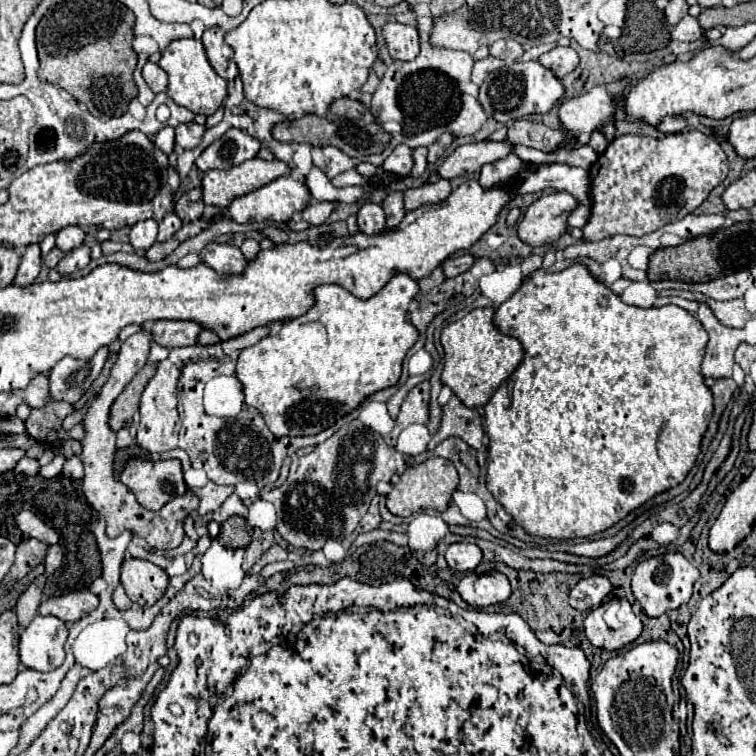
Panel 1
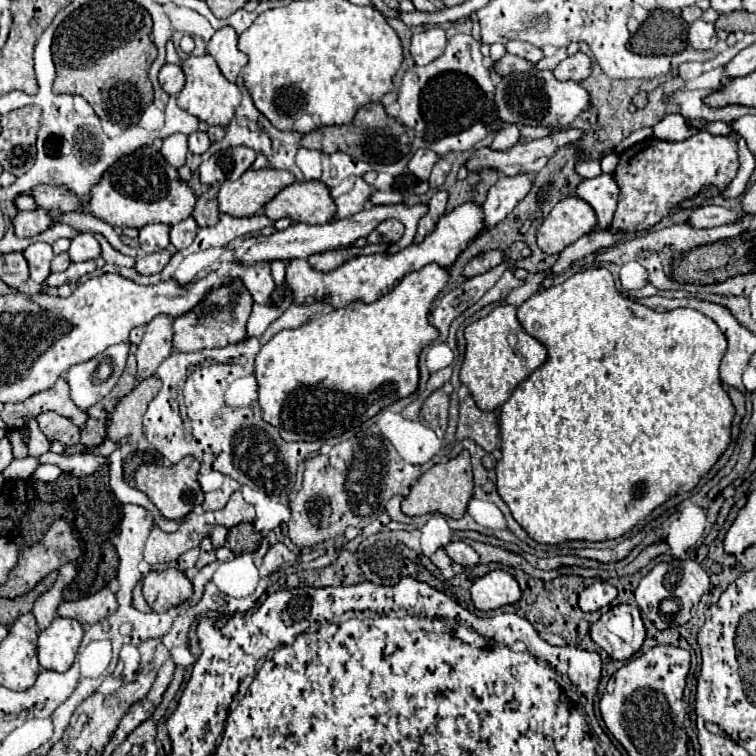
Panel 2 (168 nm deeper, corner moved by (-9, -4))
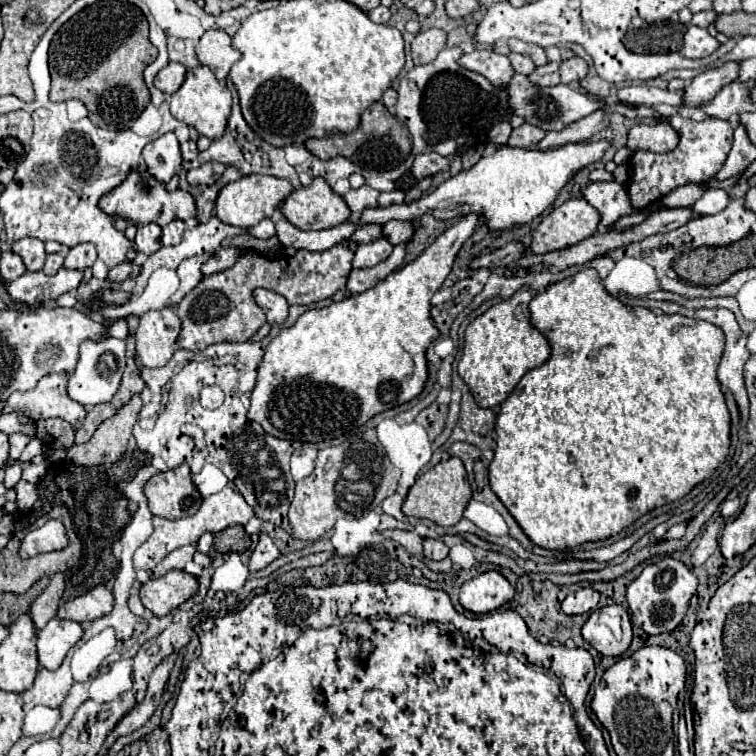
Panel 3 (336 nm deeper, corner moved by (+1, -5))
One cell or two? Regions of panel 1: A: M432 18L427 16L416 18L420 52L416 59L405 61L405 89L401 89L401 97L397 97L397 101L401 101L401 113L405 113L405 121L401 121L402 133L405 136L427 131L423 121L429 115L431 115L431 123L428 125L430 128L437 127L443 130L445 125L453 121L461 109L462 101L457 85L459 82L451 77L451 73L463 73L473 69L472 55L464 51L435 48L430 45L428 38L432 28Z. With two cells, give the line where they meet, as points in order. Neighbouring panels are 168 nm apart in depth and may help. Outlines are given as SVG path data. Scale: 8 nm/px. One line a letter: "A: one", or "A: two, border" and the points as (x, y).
A: one

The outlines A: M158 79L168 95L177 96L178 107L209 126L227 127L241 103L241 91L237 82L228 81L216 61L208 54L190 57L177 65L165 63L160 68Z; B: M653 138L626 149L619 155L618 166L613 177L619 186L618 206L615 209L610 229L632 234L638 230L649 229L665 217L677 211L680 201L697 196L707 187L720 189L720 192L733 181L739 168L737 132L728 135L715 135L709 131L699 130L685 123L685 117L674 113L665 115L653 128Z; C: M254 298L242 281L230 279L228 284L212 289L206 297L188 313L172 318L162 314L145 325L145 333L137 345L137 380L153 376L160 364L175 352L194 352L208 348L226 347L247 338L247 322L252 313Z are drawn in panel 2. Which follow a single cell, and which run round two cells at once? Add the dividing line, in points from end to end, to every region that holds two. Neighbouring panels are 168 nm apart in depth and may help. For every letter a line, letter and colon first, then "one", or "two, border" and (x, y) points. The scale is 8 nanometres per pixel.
A: two, border (181, 63), (180, 66), (184, 73), (185, 81), (177, 95)
B: two, border (698, 129), (684, 140), (672, 141), (653, 138)
C: two, border (174, 318), (172, 322), (172, 348), (174, 350)

